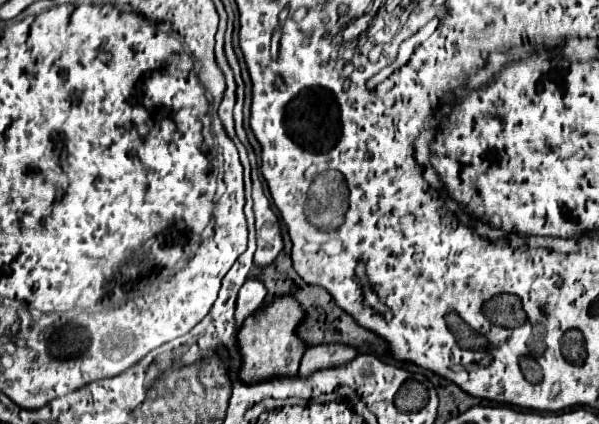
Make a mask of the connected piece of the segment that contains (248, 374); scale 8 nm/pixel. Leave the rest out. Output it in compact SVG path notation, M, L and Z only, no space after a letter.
M285 295L281 299L275 299L265 311L255 313L247 325L237 335L239 353L241 353L241 369L239 379L243 383L261 383L275 377L295 377L299 361L305 353L303 343L299 341L295 329L303 321L303 309L301 305L291 297Z

